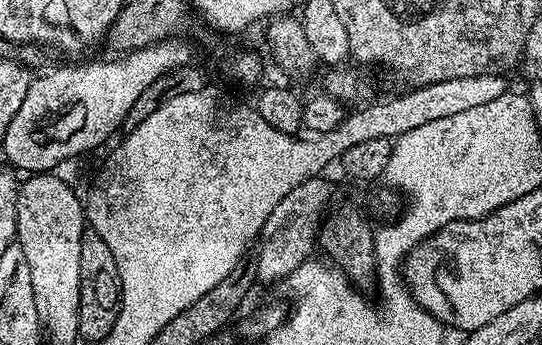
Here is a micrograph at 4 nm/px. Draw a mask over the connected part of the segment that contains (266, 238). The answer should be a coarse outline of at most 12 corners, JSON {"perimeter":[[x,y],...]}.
{"perimeter":[[324,178],[294,186],[258,237],[256,279],[284,280],[317,247]]}

